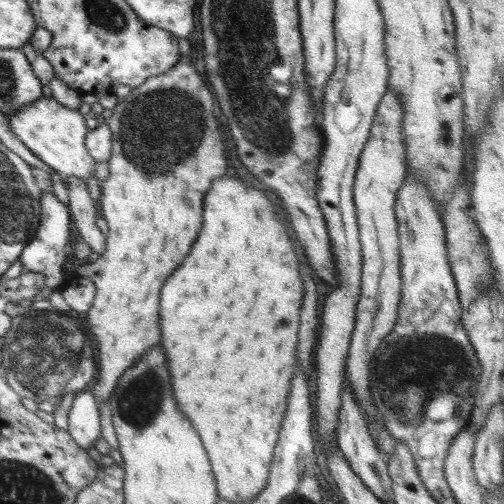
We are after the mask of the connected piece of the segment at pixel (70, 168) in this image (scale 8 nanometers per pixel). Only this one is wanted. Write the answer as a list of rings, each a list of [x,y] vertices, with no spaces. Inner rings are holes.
[[[40,97],[36,101],[24,104],[16,109],[7,118],[10,131],[32,152],[38,156],[43,164],[50,166],[60,176],[82,178],[86,180],[95,176],[94,158],[86,151],[85,139],[88,128],[85,124],[86,117],[77,110],[64,107],[52,97]]]

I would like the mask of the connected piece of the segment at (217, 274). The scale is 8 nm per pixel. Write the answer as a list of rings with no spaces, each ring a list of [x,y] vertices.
[[[222,176],[220,180],[214,180],[210,190],[202,199],[204,202],[204,226],[190,250],[190,254],[184,258],[180,268],[172,272],[172,276],[166,280],[160,294],[160,318],[162,318],[162,346],[166,348],[168,364],[170,364],[170,376],[174,386],[174,396],[178,400],[178,406],[194,428],[198,428],[198,434],[206,446],[208,458],[215,476],[218,496],[233,503],[252,502],[261,490],[264,490],[270,475],[270,463],[274,456],[274,447],[278,442],[278,435],[282,420],[288,410],[288,396],[292,387],[292,378],[296,372],[296,356],[298,344],[298,328],[300,324],[300,311],[304,300],[304,281],[300,275],[300,259],[296,258],[292,238],[288,236],[284,223],[276,220],[276,210],[264,190],[248,186],[238,176]]]

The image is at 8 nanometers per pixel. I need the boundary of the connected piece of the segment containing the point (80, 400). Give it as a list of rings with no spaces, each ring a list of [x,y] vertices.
[[[90,390],[75,394],[68,417],[68,433],[78,447],[88,449],[100,438],[100,413],[98,402]]]

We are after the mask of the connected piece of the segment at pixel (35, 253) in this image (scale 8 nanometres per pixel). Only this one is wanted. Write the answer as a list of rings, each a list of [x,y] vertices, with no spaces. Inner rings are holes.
[[[43,191],[41,206],[41,221],[35,236],[26,244],[19,256],[24,271],[44,273],[44,285],[52,290],[60,289],[68,277],[63,271],[64,259],[68,259],[72,248],[68,247],[69,236],[72,232],[72,220],[69,205],[63,204],[53,191]]]

